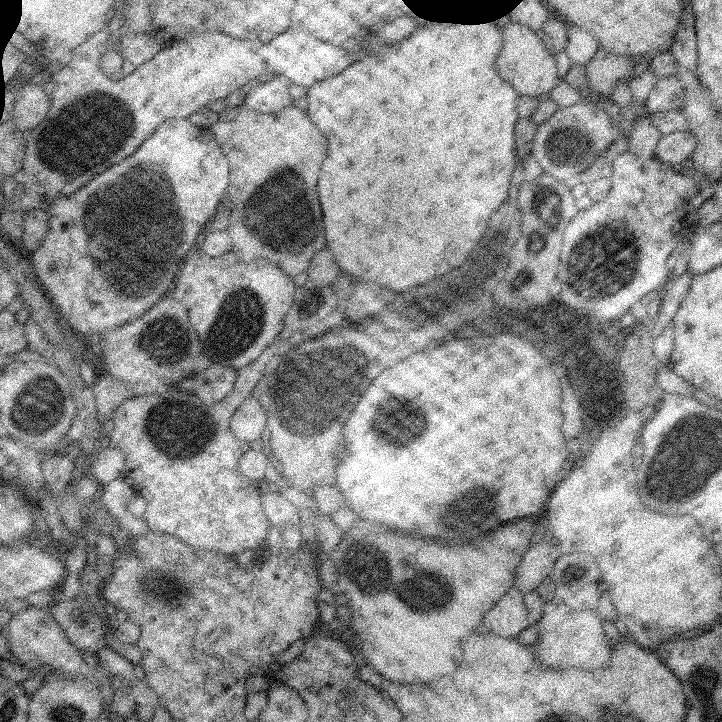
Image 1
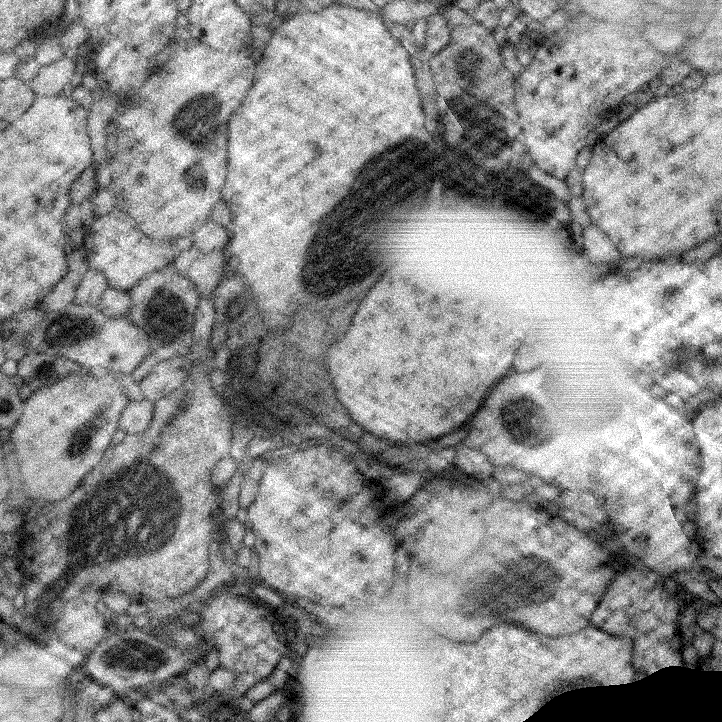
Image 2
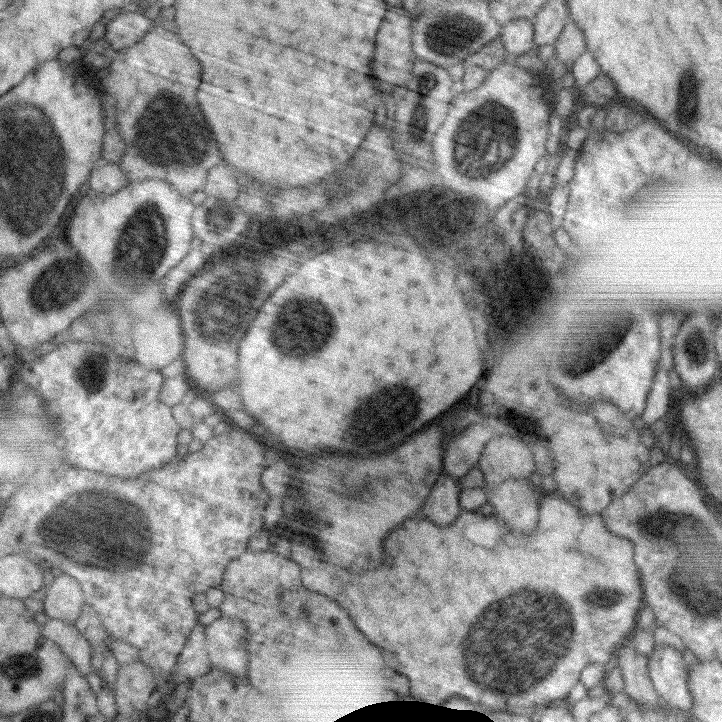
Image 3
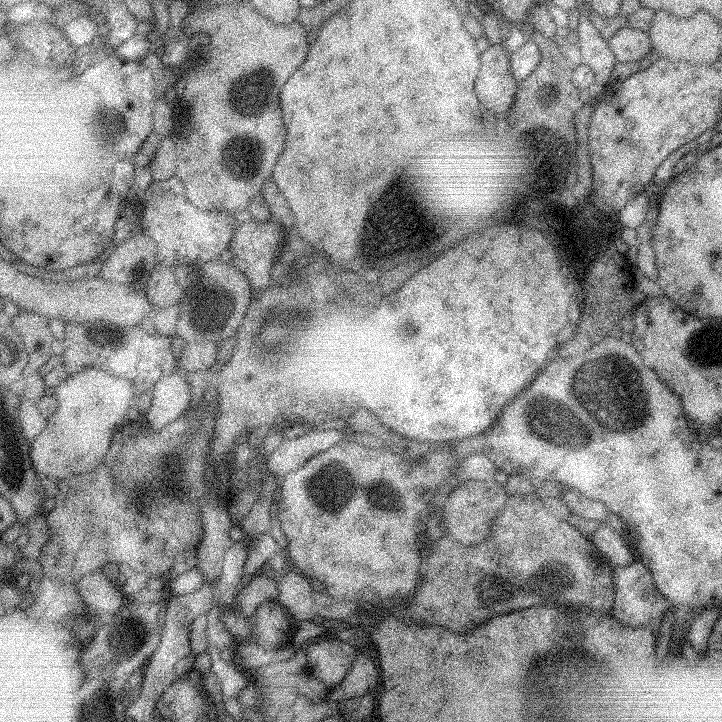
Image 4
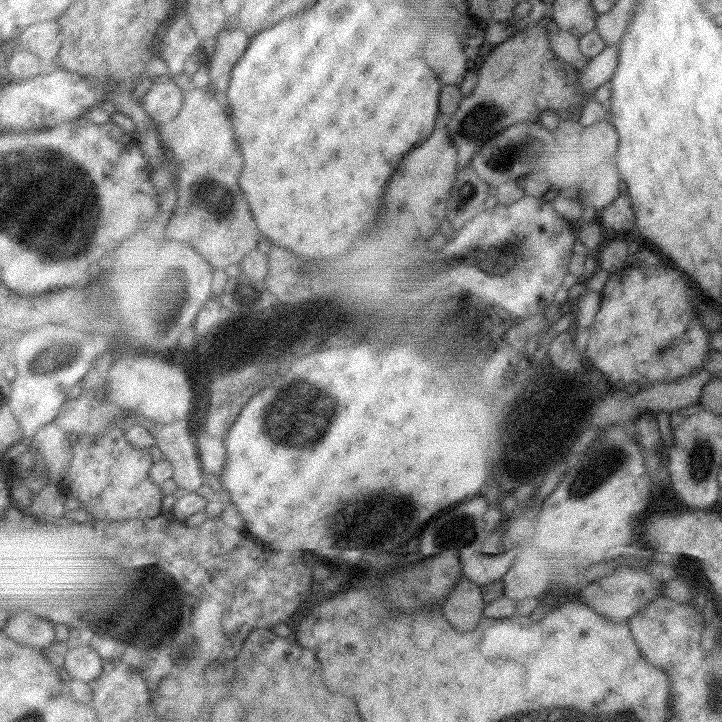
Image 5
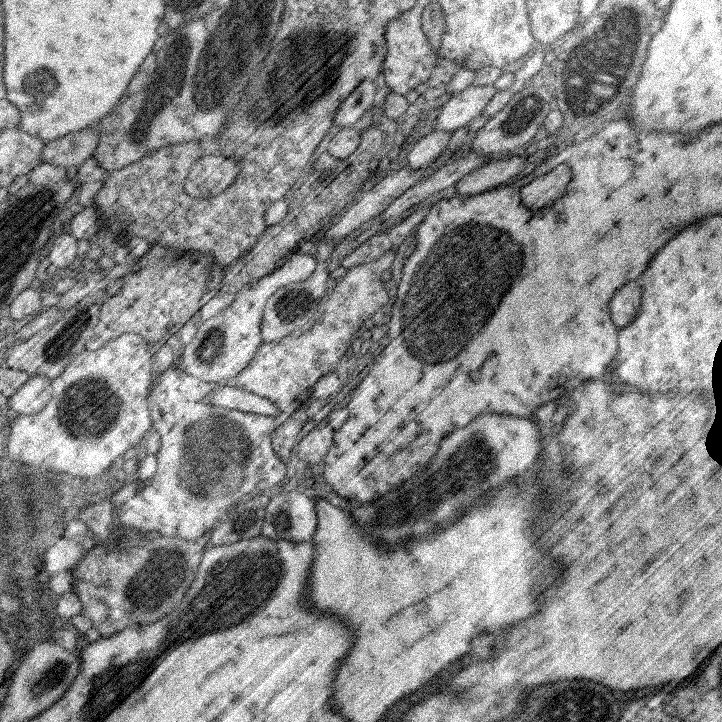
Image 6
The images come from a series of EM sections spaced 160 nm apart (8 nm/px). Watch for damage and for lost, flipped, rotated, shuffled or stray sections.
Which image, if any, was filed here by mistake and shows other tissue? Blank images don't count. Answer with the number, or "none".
6

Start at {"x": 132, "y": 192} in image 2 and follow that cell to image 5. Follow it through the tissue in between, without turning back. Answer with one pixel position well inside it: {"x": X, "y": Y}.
{"x": 213, "y": 215}

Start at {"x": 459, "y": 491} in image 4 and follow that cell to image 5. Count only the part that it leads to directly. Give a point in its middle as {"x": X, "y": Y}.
{"x": 465, "y": 607}

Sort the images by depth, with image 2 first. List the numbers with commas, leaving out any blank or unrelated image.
2, 4, 1, 3, 5

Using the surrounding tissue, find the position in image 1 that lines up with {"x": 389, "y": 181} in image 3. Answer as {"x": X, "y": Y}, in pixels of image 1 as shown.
{"x": 505, "y": 288}

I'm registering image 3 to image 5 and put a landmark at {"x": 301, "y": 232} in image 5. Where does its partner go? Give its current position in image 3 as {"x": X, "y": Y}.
{"x": 275, "y": 144}

